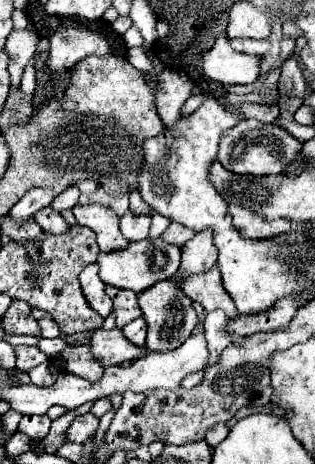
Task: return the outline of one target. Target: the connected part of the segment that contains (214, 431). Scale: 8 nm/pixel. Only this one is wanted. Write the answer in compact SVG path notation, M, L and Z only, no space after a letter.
M216 424L214 428L210 428L210 430L206 432L206 442L208 442L208 446L210 446L210 448L218 446L218 444L224 440L226 434L228 434L226 424Z

